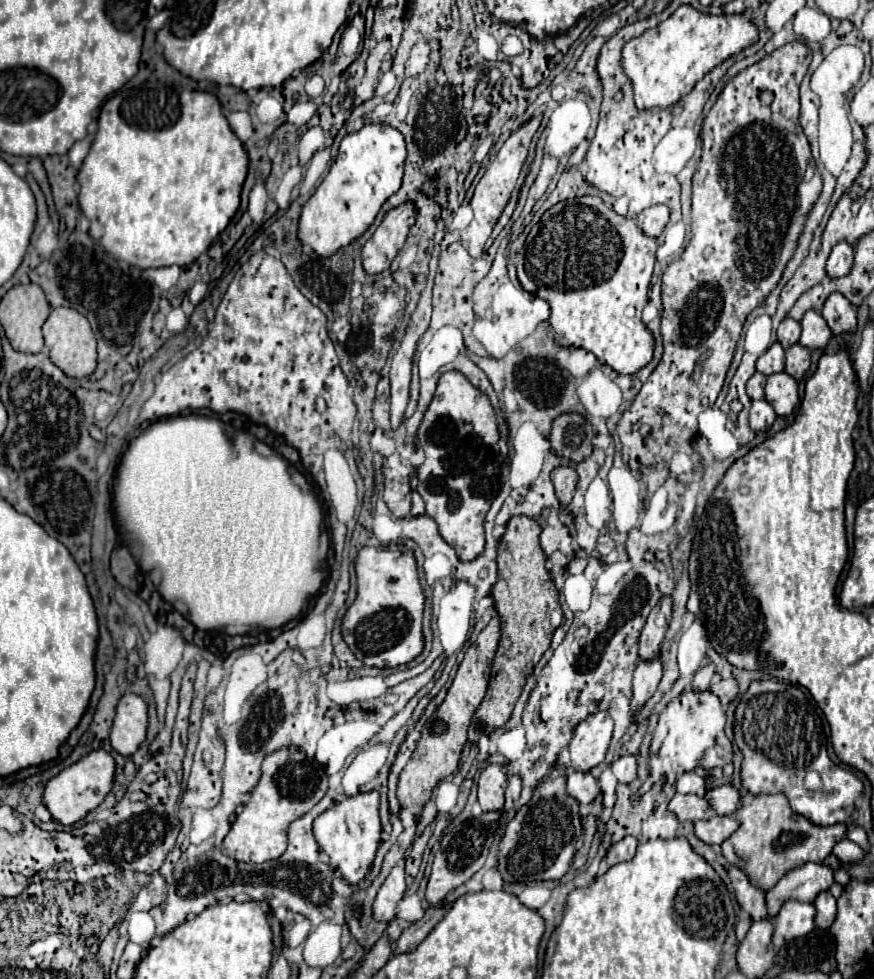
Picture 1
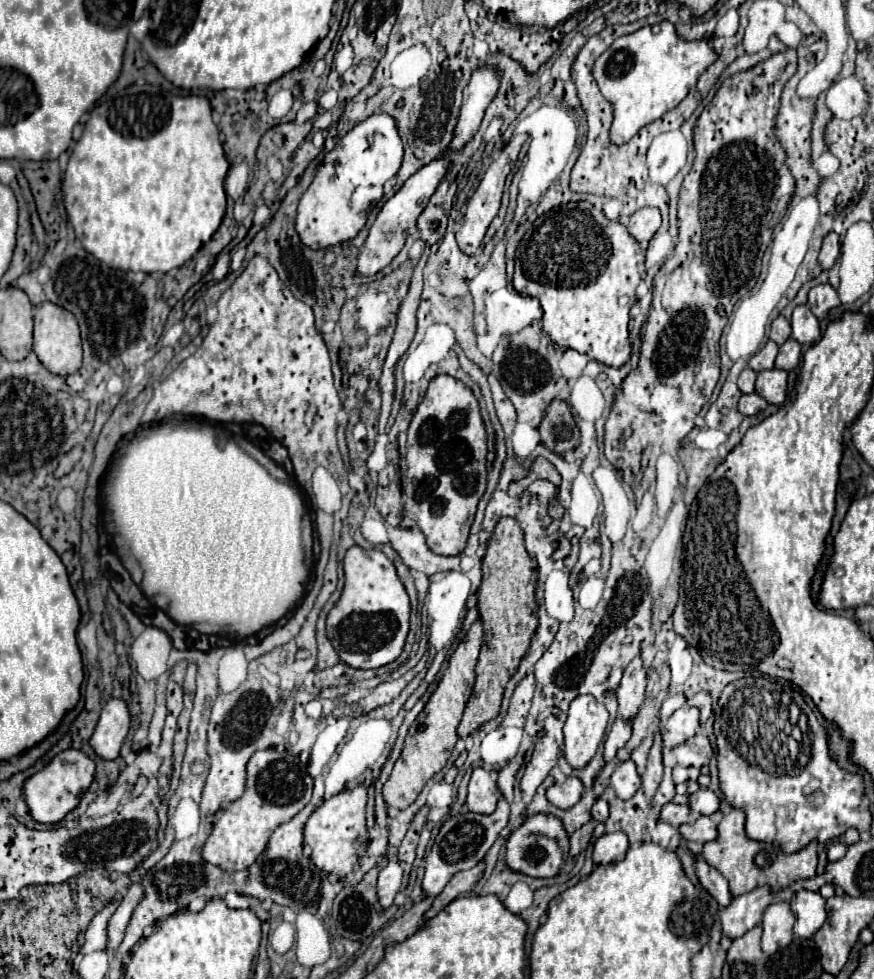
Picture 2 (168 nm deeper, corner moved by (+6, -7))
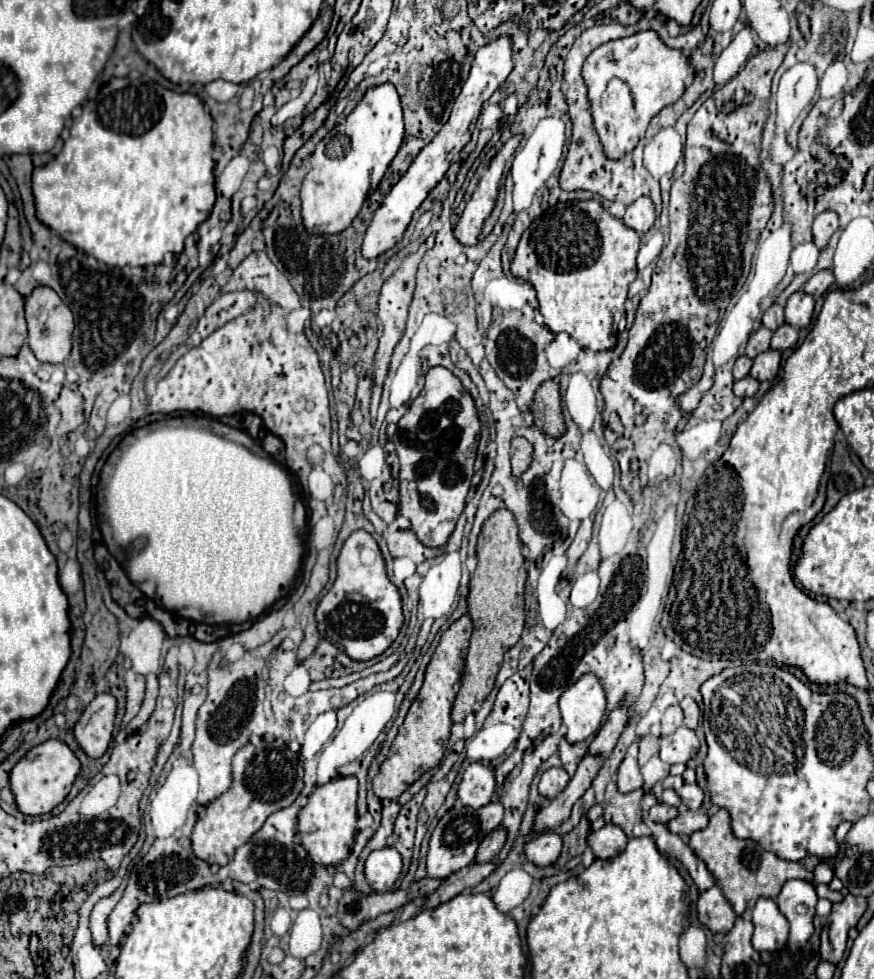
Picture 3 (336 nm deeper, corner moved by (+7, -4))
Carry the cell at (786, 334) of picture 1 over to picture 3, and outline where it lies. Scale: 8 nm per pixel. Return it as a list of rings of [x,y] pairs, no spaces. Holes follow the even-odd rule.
[[[771,304],[771,308],[767,308],[763,312],[763,326],[769,330],[779,328],[779,324],[783,324],[783,308],[779,304]]]

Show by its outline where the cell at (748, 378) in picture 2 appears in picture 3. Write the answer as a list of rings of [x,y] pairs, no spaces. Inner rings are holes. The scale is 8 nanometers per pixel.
[[[739,356],[739,358],[735,360],[735,366],[733,366],[733,376],[739,380],[739,378],[747,376],[749,370],[751,370],[751,358],[747,358],[747,356]]]

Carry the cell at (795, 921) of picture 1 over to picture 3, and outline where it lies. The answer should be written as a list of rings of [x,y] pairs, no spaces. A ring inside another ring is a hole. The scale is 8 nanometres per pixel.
[[[759,898],[755,910],[751,912],[751,920],[755,926],[751,942],[757,952],[775,952],[785,946],[789,936],[789,924],[779,908],[775,908],[775,900]]]

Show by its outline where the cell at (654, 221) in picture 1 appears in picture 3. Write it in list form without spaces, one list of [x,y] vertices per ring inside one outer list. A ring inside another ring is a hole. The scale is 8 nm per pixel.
[[[641,196],[633,204],[627,206],[623,222],[625,222],[625,226],[637,230],[639,234],[645,234],[653,226],[655,218],[657,218],[655,216],[655,206],[653,206],[651,198],[649,196]]]

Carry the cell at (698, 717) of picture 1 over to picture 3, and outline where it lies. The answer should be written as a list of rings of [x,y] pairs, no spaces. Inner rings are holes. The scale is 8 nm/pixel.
[[[669,706],[663,714],[661,730],[663,730],[663,734],[671,734],[679,726],[683,726],[683,710],[679,706]]]

